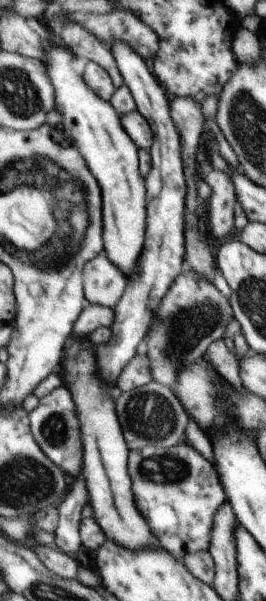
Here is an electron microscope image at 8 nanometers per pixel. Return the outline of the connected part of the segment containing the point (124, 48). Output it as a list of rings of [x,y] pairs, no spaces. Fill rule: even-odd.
[[[115,42],[110,46],[118,67],[124,76],[126,85],[131,87],[137,109],[147,117],[151,128],[155,131],[155,144],[150,152],[153,157],[153,167],[148,177],[148,241],[144,255],[140,259],[138,273],[130,277],[128,289],[118,303],[115,312],[115,322],[112,341],[105,346],[96,346],[91,343],[91,350],[97,355],[101,378],[113,387],[113,394],[117,398],[121,389],[117,386],[120,374],[138,353],[140,341],[146,339],[151,331],[154,309],[160,307],[162,297],[170,291],[176,277],[182,273],[182,265],[187,253],[186,239],[184,239],[184,213],[187,213],[187,197],[189,185],[187,182],[186,165],[183,155],[183,137],[173,120],[171,102],[168,99],[166,88],[159,82],[159,78],[152,73],[146,61],[127,42]]]

